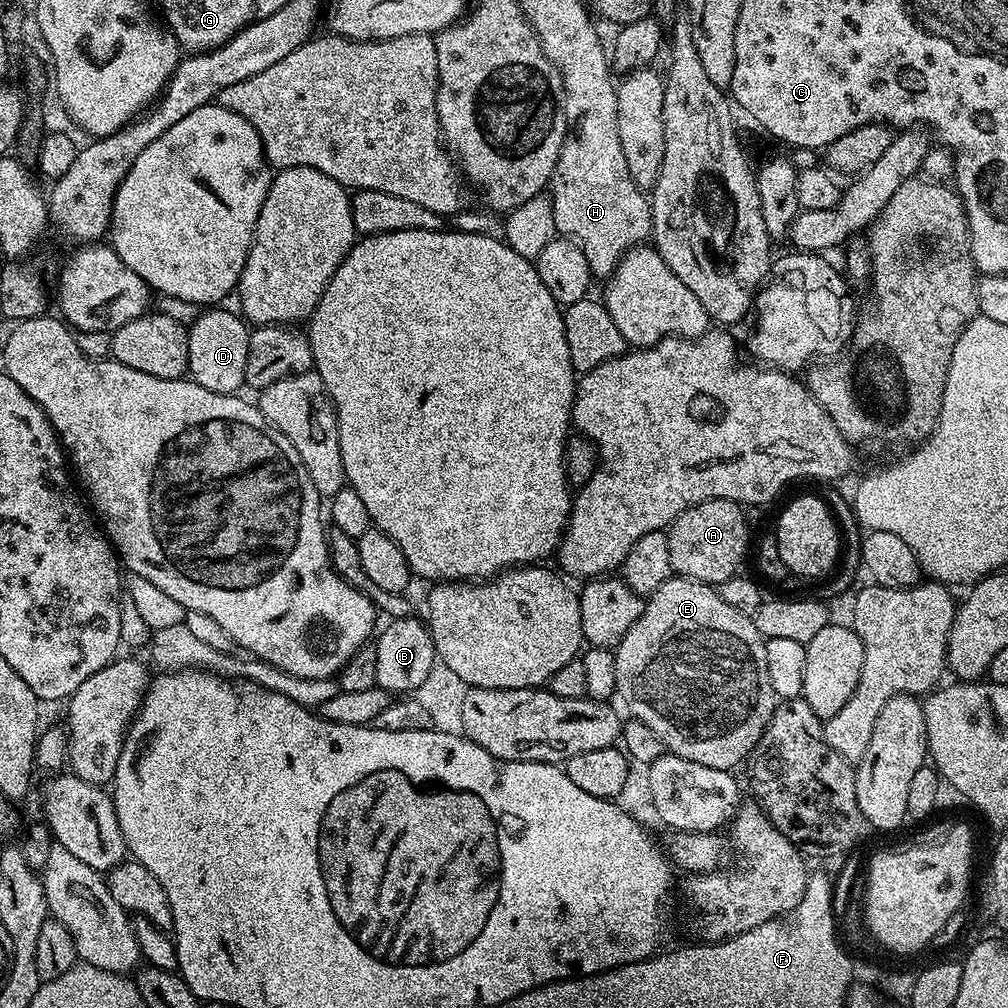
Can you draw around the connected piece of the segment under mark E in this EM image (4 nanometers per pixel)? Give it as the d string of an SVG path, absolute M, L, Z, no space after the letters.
M671 575L658 590L654 590L647 597L642 614L630 630L620 639L614 651L616 654L616 692L624 699L625 706L630 710L629 715L646 723L654 731L665 749L673 756L686 758L687 761L701 763L702 766L711 766L714 769L733 771L751 755L754 746L761 740L764 728L773 716L773 711L778 703L774 694L774 686L770 686L770 677L766 675L766 650L764 649L765 637L756 629L756 621L751 616L734 610L720 597L719 591L713 585L703 584L697 580L687 580L684 576Z

